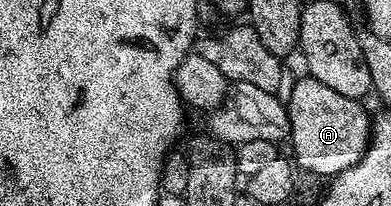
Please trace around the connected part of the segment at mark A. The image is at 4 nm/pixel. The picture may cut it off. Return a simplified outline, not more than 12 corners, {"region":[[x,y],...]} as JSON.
{"region":[[303,75],[290,89],[299,170],[333,179],[366,154],[361,100]]}

